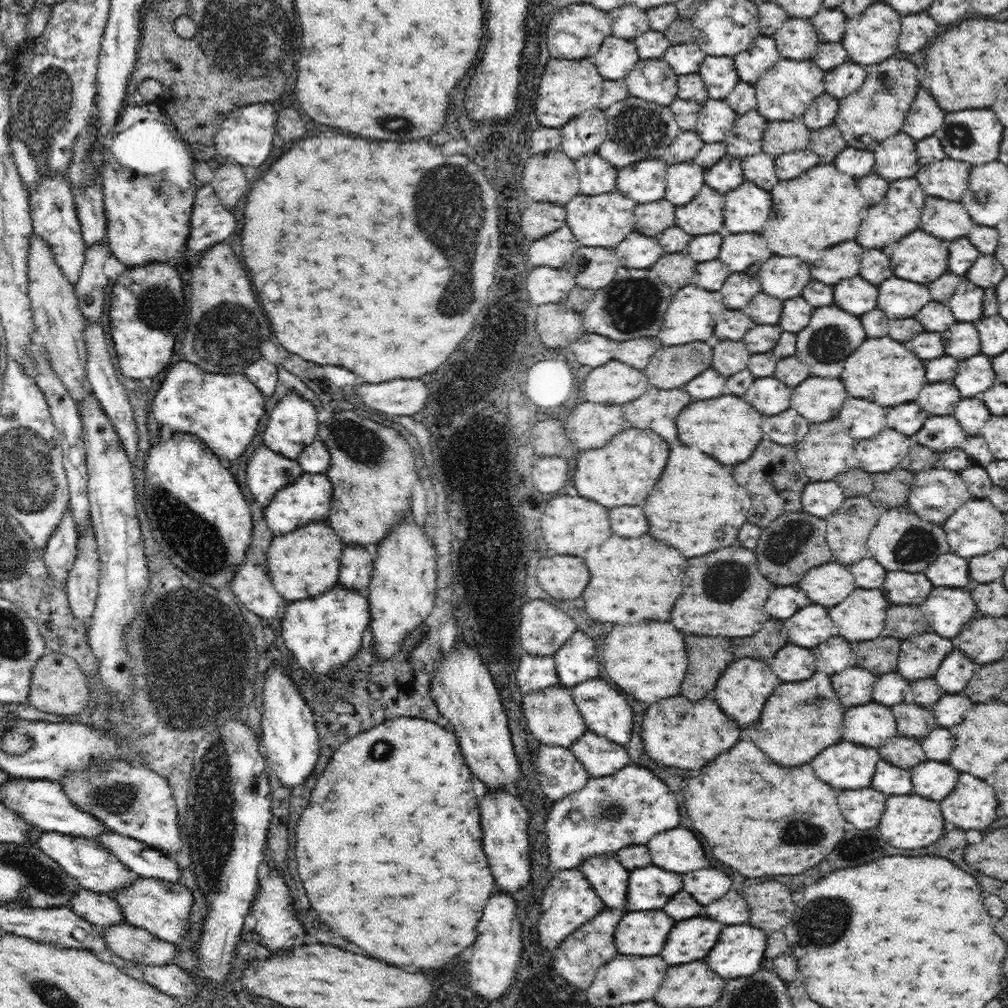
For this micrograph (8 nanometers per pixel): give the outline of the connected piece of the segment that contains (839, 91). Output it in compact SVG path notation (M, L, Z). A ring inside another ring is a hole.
M850 58L840 66L826 71L824 86L828 95L840 100L857 92L868 78L867 68Z

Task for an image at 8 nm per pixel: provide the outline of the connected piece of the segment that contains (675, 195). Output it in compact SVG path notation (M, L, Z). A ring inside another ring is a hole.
M693 161L668 165L665 180L665 199L674 206L688 204L705 183L705 168Z

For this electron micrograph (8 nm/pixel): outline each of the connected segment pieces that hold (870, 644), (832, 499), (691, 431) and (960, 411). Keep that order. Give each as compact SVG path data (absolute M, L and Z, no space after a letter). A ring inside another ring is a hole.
M883 634L871 641L857 643L855 651L863 656L861 666L879 676L897 670L900 647L900 639Z
M834 480L810 481L802 491L803 510L826 519L845 501L843 488Z
M718 396L690 404L688 410L678 416L678 434L684 444L696 444L702 452L714 454L722 464L738 464L748 460L760 442L760 416L762 414L756 412L754 406L738 396Z
M983 393L960 399L953 415L968 435L980 435L986 421L992 416L983 399Z

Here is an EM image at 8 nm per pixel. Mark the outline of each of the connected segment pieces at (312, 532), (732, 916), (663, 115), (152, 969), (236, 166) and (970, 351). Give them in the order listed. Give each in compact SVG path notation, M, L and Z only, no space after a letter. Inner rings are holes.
M326 520L312 522L290 534L273 536L267 553L267 573L274 588L289 602L314 598L339 583L341 557L345 544Z
M734 888L726 896L718 898L712 904L708 904L706 910L708 910L710 918L714 918L718 922L724 922L724 924L749 922L748 916L750 916L750 912L748 912L748 904Z
M633 95L612 103L603 113L608 121L608 136L599 146L597 154L617 169L644 160L660 159L681 132L671 106L646 101Z
M176 963L160 966L140 965L146 981L171 997L184 996L192 998L198 993L189 972Z
M232 162L226 166L220 166L213 174L212 186L218 194L218 198L229 209L240 202L240 198L248 190L248 180L242 172L240 163Z
M956 322L942 334L942 340L946 344L946 354L956 358L958 362L981 352L979 338L976 325L964 324L964 322Z

